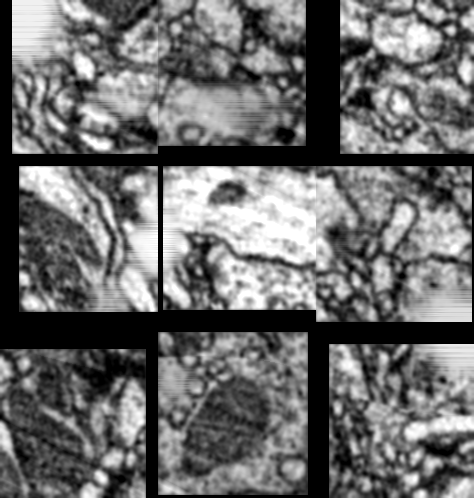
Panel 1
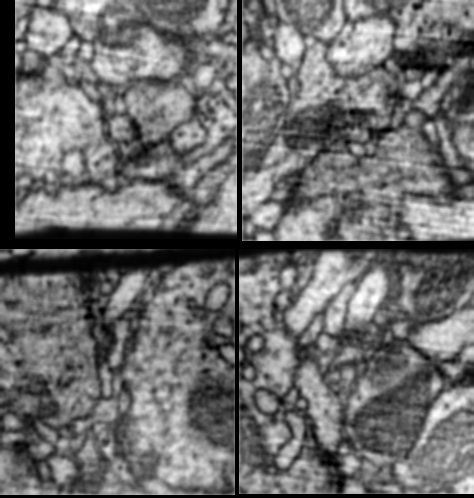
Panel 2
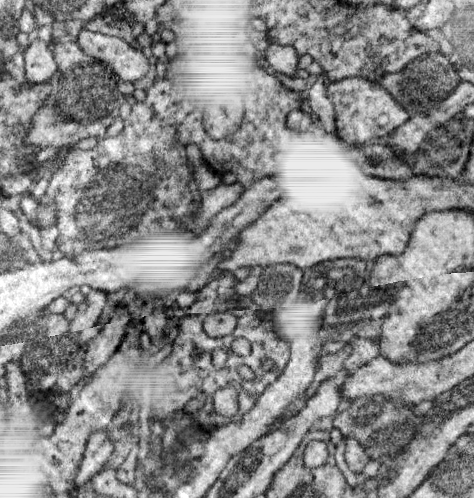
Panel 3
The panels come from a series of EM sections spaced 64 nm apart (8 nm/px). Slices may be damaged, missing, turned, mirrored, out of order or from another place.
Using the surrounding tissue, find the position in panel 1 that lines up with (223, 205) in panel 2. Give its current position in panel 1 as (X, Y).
(67, 181)

